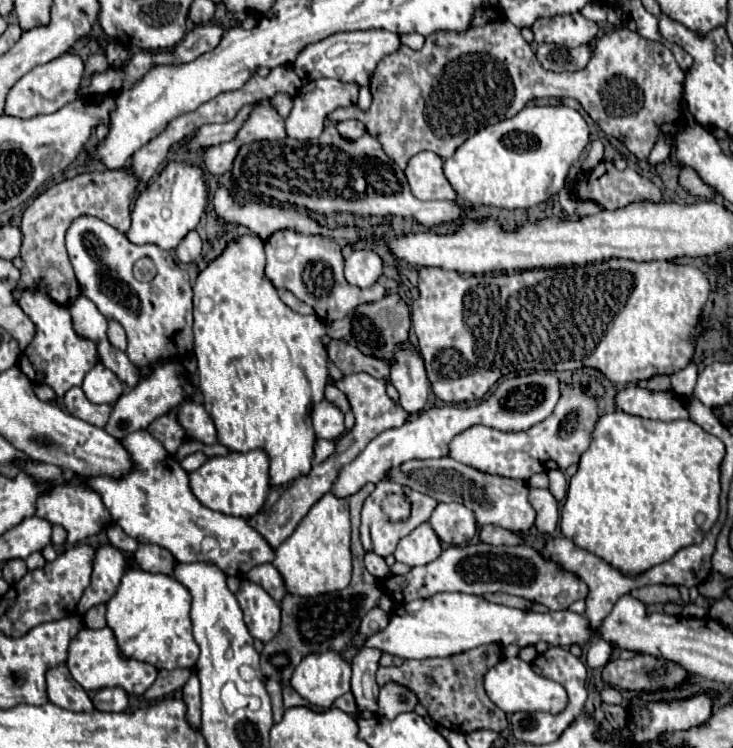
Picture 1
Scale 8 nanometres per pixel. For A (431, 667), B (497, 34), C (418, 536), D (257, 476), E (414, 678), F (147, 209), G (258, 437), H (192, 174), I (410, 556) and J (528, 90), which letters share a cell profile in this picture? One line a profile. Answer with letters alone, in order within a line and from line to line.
A E
B J
C I
D
F H
G

